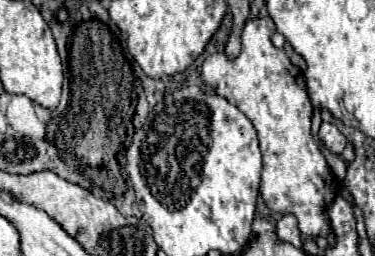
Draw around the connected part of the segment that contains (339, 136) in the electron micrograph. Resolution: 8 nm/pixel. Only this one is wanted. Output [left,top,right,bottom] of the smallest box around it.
[319,123,347,155]

